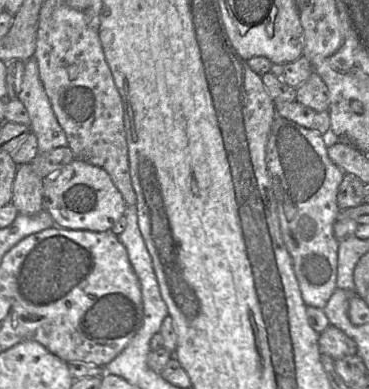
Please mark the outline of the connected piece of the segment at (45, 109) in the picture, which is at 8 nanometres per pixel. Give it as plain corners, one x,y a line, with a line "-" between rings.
34,57
24,62
21,91
17,99
25,106
30,117
31,132
38,142
38,153
68,145
67,137
53,111
39,75

